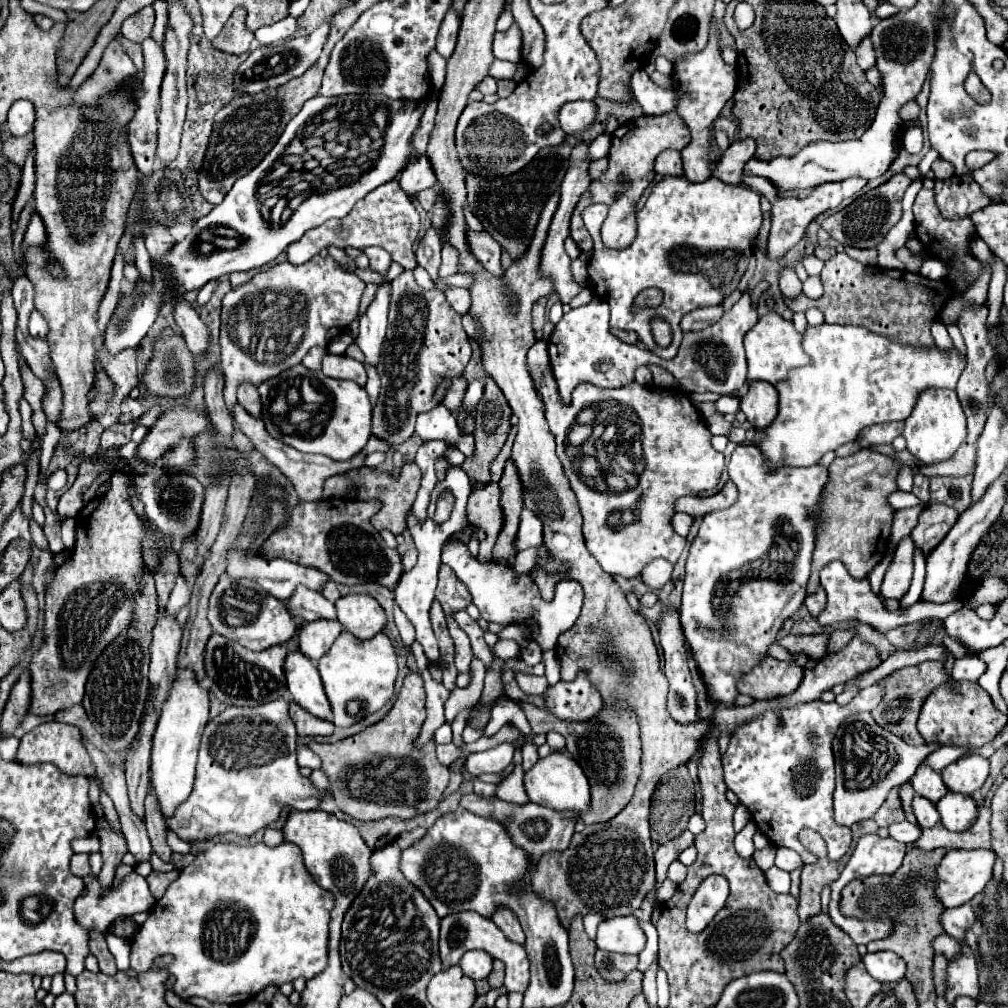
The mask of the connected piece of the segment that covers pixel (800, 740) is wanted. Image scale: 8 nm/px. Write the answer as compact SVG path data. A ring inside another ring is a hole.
M887 677L865 687L849 705L823 701L803 703L781 711L781 719L775 719L775 713L767 711L731 735L729 749L723 757L727 787L749 807L759 831L765 833L773 845L797 851L803 863L817 861L797 837L805 827L817 831L825 839L831 861L839 861L849 851L851 831L841 829L833 821L835 759L831 741L845 717L873 711L881 703L885 679ZM809 729L815 731L815 739L809 739Z

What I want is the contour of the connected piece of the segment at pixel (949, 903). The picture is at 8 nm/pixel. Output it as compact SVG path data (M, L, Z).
M953 849L949 851L941 865L937 867L939 883L937 883L937 895L945 907L959 907L963 903L969 903L975 895L983 893L985 885L993 877L993 865L997 861L995 851L981 849L981 851L965 851L965 849Z

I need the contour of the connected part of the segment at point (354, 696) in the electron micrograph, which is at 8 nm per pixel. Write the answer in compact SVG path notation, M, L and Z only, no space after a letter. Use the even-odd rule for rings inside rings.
M343 631L337 637L331 651L319 661L317 669L321 673L325 693L329 697L331 709L333 709L333 723L337 727L351 727L353 723L361 721L363 717L379 711L393 697L395 679L399 673L397 653L385 633L379 633L373 639L361 641L355 635L351 635L349 631ZM351 701L359 703L357 715L353 715L353 713L349 715L349 711L347 711L347 705Z

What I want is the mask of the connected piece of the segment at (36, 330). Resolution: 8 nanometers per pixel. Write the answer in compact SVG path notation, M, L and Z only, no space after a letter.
M36 309L32 311L29 317L28 330L35 339L45 339L47 337L47 321Z

